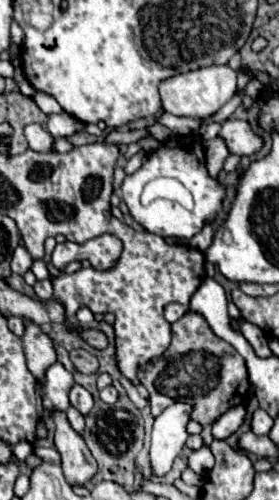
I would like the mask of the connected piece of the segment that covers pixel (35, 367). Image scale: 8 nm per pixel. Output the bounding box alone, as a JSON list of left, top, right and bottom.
[22,321,56,379]

